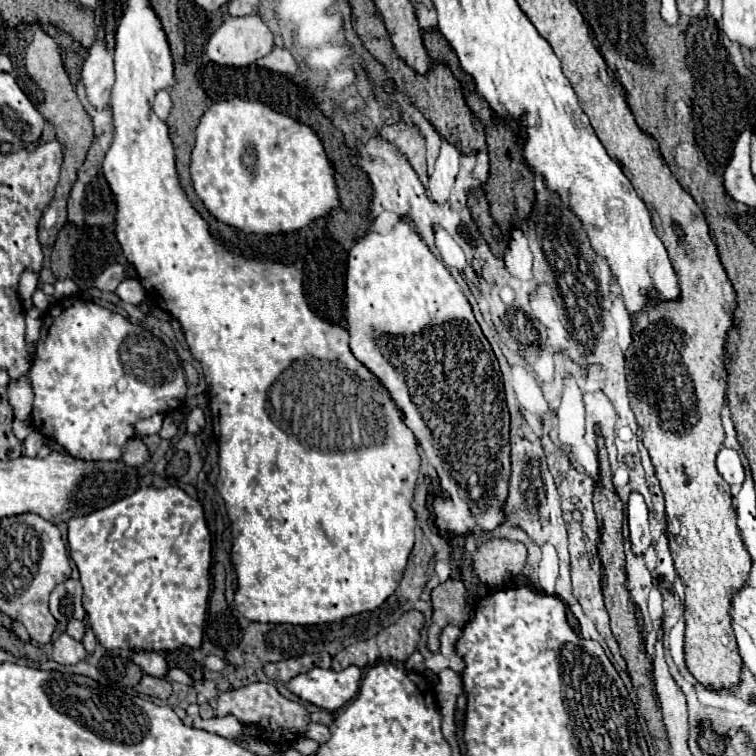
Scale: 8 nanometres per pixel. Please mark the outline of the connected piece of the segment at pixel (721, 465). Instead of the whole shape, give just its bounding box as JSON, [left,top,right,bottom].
[717,448,745,486]

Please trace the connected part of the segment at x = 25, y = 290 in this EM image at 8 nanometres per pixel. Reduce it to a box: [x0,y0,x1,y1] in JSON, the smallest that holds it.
[19,270,39,308]

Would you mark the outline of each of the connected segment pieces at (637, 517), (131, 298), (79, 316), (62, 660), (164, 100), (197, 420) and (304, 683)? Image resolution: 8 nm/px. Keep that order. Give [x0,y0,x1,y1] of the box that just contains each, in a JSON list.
[[627,492,651,556],[115,278,145,304],[27,296,187,462],[53,634,87,664],[153,90,173,120],[187,408,205,434],[287,666,361,712]]

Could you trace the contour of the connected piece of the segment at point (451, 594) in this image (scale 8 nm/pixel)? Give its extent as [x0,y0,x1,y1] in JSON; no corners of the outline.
[427,578,473,654]

